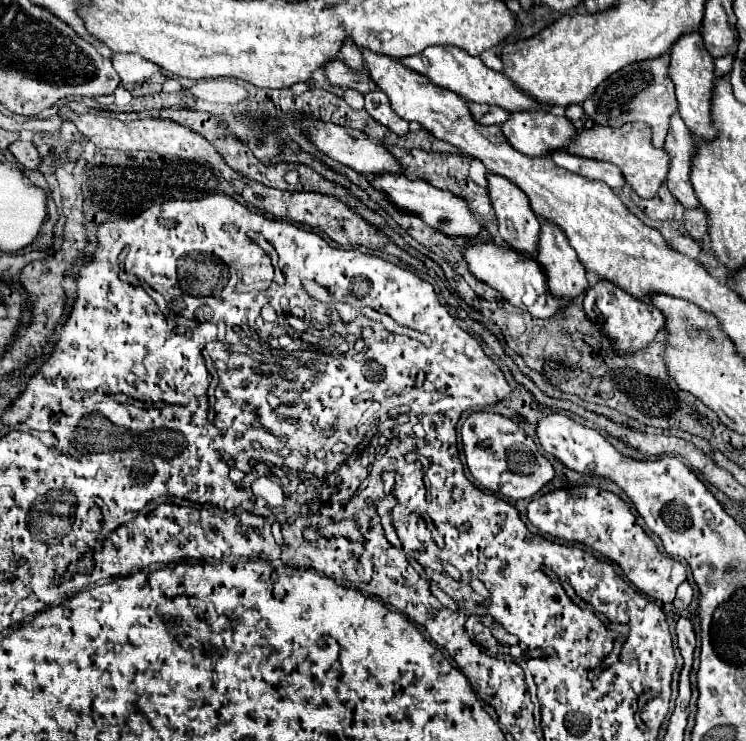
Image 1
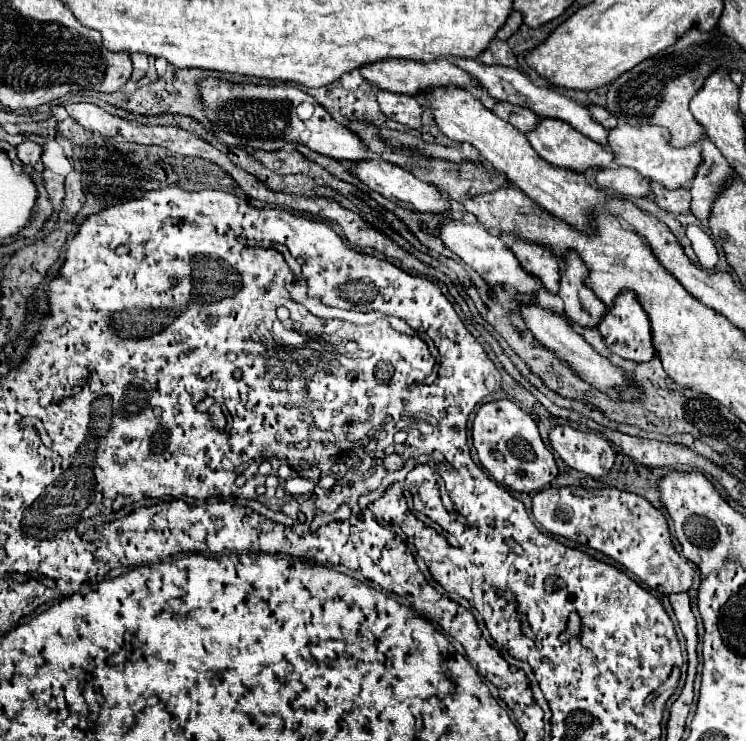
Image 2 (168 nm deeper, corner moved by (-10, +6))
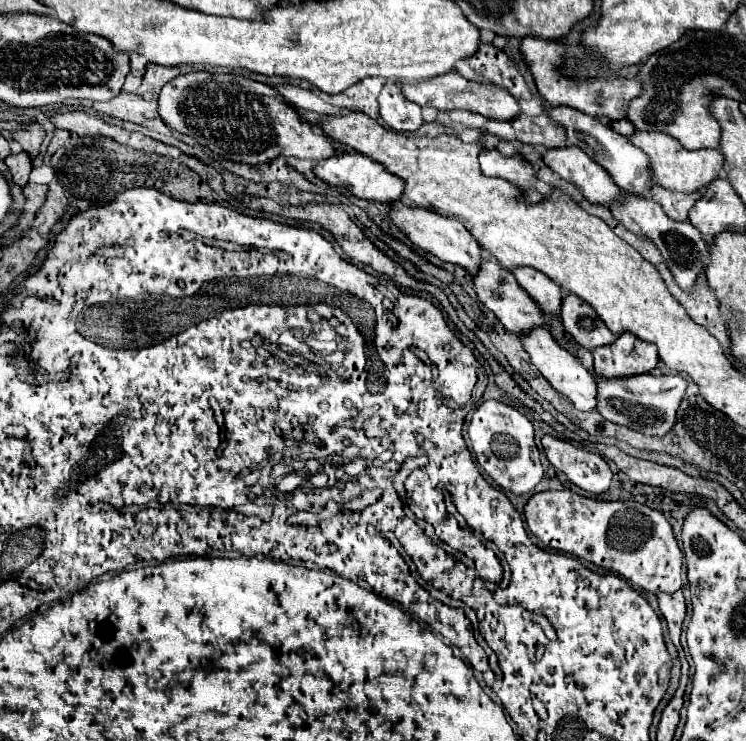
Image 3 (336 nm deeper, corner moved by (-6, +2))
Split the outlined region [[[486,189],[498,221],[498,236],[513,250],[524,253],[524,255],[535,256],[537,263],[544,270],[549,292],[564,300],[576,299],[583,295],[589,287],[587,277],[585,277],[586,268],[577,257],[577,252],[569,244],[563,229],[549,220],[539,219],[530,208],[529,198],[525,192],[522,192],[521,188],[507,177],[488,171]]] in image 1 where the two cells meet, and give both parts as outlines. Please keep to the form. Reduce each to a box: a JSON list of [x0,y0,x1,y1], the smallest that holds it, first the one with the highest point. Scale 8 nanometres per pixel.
[[486,171,540,256],[534,219,589,300]]

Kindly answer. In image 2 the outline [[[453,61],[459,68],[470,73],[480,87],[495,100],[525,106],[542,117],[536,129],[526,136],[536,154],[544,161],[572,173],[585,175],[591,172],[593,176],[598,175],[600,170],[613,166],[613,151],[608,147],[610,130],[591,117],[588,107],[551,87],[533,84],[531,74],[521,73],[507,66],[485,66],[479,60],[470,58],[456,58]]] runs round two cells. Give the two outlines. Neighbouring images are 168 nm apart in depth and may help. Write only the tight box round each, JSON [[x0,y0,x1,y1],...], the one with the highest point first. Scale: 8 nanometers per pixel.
[[453,58,610,147],[526,118,614,176]]

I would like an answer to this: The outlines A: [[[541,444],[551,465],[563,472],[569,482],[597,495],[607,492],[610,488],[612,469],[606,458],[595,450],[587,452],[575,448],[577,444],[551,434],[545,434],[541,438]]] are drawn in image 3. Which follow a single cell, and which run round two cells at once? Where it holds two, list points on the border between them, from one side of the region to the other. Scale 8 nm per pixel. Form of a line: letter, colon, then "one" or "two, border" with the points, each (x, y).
A: one

